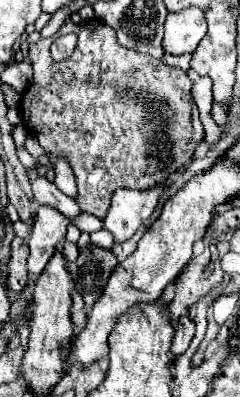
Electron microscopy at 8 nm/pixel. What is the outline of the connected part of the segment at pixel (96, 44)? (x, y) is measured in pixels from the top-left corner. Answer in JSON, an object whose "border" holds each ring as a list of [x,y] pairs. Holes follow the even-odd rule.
{"border":[[[96,18],[82,22],[80,26],[72,24],[72,20],[66,20],[58,34],[54,34],[52,38],[40,38],[30,46],[30,58],[34,78],[20,100],[22,120],[26,128],[34,132],[32,136],[46,152],[66,156],[70,160],[78,184],[76,202],[86,214],[104,220],[110,206],[110,196],[118,188],[150,190],[154,186],[170,182],[174,172],[190,162],[196,144],[204,138],[204,128],[198,118],[198,106],[192,98],[192,80],[188,78],[188,74],[180,68],[152,62],[152,58],[148,58],[146,54],[136,54],[128,48],[122,48],[116,42],[116,32],[110,26],[104,26],[104,22],[96,22]],[[70,32],[78,34],[74,54],[62,62],[52,60],[50,44],[58,36]]]}

